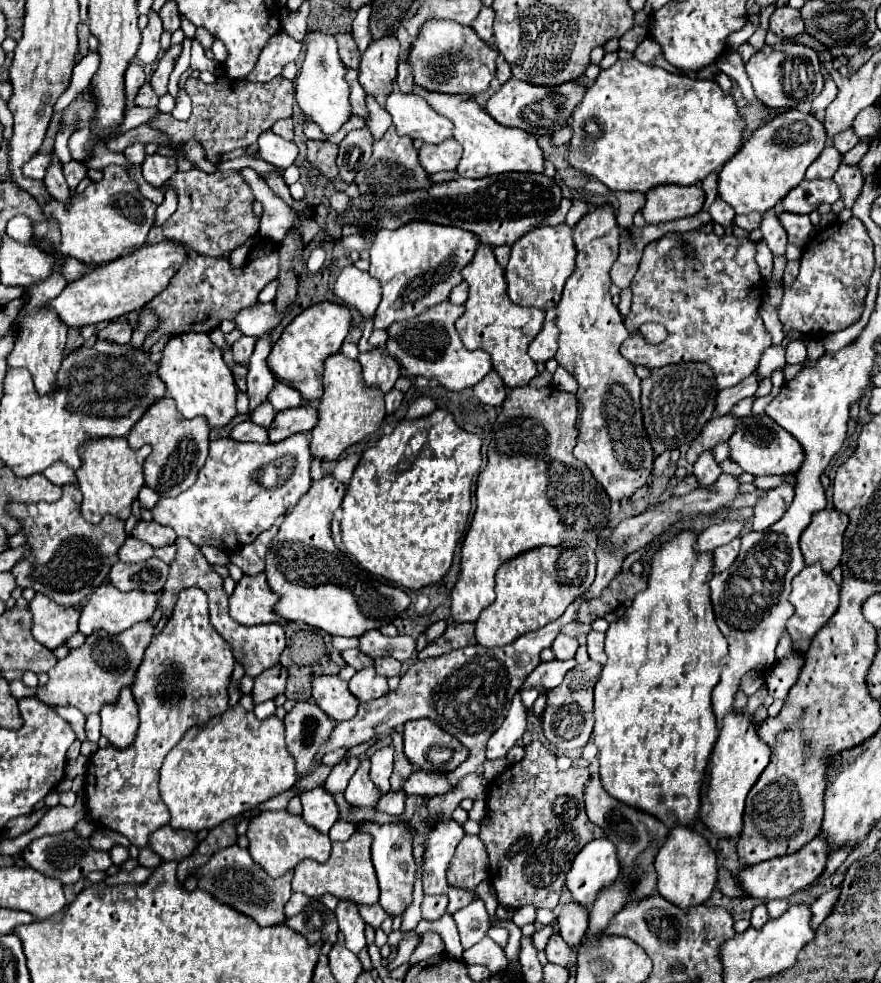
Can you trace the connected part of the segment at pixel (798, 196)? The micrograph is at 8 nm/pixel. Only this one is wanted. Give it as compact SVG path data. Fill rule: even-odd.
M804 180L782 200L782 208L792 214L810 214L822 202L834 204L838 198L840 192L834 180Z

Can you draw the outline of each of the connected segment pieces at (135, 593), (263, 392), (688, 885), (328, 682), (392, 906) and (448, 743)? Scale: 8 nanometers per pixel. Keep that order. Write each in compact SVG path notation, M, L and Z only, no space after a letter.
M102 584L94 594L88 598L88 602L82 608L80 616L80 632L90 636L94 630L106 630L108 634L120 634L122 630L128 630L136 622L148 620L158 604L158 594L154 592L142 592L142 590L130 590L130 592L120 592L112 584Z
M264 334L262 338L258 338L254 354L250 358L248 364L248 400L250 400L250 414L262 406L264 402L268 402L268 394L276 384L274 374L270 372L266 358L270 354L270 334Z
M682 824L670 828L666 842L660 846L654 858L654 868L658 874L658 894L682 908L702 904L718 882L716 854L710 848L708 840L696 830L686 828Z
M340 676L314 678L312 698L336 722L350 720L358 708L358 700L350 694L348 682L344 682Z
M370 820L356 822L358 832L372 834L372 862L376 868L380 884L380 906L392 916L402 914L404 908L412 902L412 886L416 878L416 864L412 858L412 834L406 824L376 824Z
M428 718L406 722L402 736L406 758L426 772L450 772L468 756L466 746Z

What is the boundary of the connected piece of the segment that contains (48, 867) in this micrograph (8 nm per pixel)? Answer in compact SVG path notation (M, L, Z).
M74 830L62 832L62 834L54 834L54 836L42 836L32 840L26 850L22 852L22 858L26 860L26 864L50 878L60 880L62 884L76 884L78 880L82 880L88 872L94 870L108 870L112 866L110 860L110 852L108 850L96 850L90 844L90 838L82 838L78 836Z

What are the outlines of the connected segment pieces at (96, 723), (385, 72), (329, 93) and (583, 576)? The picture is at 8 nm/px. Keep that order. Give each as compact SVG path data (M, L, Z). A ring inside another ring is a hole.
M90 714L86 718L86 736L90 742L98 742L100 738L100 716L98 714Z
M394 34L372 40L368 48L362 52L358 80L366 90L366 94L374 96L380 106L384 106L384 100L394 90L392 80L398 76L396 74L398 54L400 54L400 42Z
M308 28L304 34L304 48L306 48L306 58L304 64L296 76L296 102L304 110L306 116L310 116L324 134L334 134L340 130L340 126L350 118L350 102L348 102L348 84L344 80L346 66L342 64L338 50L336 50L336 40L334 36L326 34L320 28Z
M586 542L542 546L504 562L496 572L496 600L476 620L478 644L490 648L506 646L516 638L556 620L574 598L588 590L594 582L594 574L596 556Z

